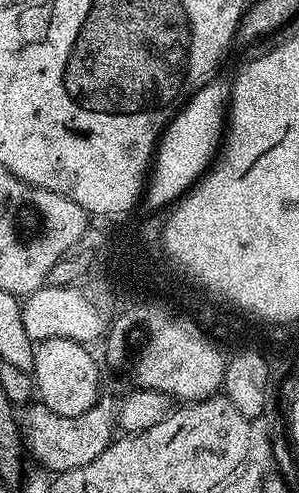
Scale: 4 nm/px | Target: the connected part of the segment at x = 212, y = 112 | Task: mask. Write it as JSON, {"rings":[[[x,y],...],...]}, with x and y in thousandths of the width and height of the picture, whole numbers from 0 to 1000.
{"rings":[[[719,162],[672,172],[538,270],[482,389],[482,412],[488,410],[502,426],[535,426],[562,412],[585,412],[706,335],[722,308],[716,296],[739,290],[749,272],[756,217],[769,199],[766,168]]]}

